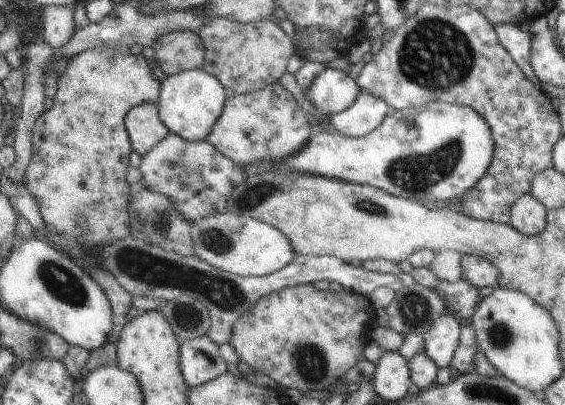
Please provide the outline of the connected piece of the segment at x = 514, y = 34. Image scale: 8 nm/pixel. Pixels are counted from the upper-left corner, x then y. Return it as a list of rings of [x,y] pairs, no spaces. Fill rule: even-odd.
[[[498,25],[495,27],[498,41],[511,54],[511,58],[519,65],[525,76],[540,91],[545,92],[541,82],[535,75],[530,63],[531,32],[515,27],[515,25]]]

